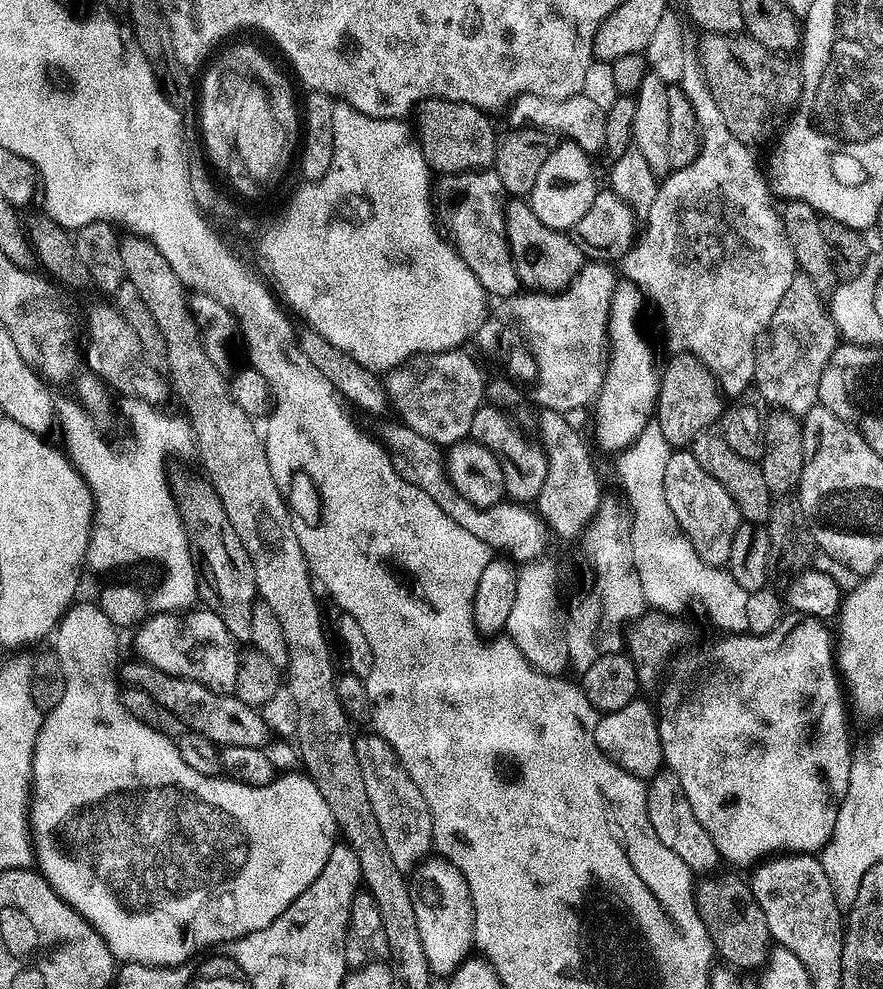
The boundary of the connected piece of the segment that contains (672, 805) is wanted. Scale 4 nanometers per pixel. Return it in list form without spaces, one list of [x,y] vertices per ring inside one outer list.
[[[663,768],[658,775],[649,780],[646,790],[646,810],[649,822],[660,842],[670,850],[674,850],[678,858],[686,862],[690,871],[694,874],[712,874],[717,871],[716,863],[721,863],[721,854],[714,846],[712,836],[705,830],[703,821],[685,798],[682,784],[672,769]]]

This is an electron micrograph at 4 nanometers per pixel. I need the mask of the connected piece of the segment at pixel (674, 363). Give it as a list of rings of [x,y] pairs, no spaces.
[[[682,352],[673,355],[673,360],[668,365],[663,365],[662,377],[660,379],[660,397],[656,400],[656,411],[654,413],[655,423],[662,430],[669,446],[688,446],[696,439],[699,432],[707,432],[724,415],[726,407],[725,397],[716,379],[715,374],[691,352]]]

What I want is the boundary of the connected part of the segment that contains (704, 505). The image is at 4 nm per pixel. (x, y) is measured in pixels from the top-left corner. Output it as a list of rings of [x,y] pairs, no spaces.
[[[676,450],[669,455],[666,462],[664,493],[680,528],[688,537],[688,541],[696,547],[696,553],[707,564],[727,565],[733,555],[732,543],[737,530],[740,529],[742,517],[726,486],[722,486],[722,482],[718,482],[704,469],[702,462],[698,462],[692,451]]]

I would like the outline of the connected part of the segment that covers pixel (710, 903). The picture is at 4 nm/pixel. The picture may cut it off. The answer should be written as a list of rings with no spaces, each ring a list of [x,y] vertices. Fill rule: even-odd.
[[[712,874],[707,878],[701,879],[696,884],[696,905],[698,914],[708,931],[708,937],[712,940],[712,947],[715,955],[733,969],[743,970],[742,968],[756,968],[760,970],[767,965],[770,945],[773,943],[772,935],[768,929],[766,918],[762,914],[762,906],[752,893],[752,885],[747,879],[740,876],[720,876],[721,874]]]

